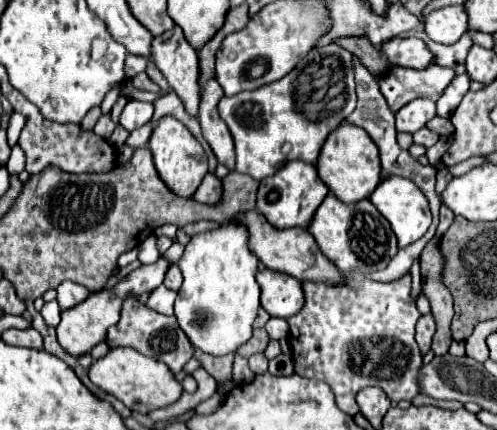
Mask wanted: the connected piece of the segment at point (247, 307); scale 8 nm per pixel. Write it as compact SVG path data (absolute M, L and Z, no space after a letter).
M226 223L192 237L178 267L184 275L174 305L180 329L202 353L214 357L236 353L252 337L252 323L260 309L260 287L256 283L258 259L248 249L248 231L244 225Z

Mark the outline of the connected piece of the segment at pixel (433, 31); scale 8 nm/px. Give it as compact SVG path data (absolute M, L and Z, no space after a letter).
M462 5L442 7L426 15L424 31L436 43L456 43L468 31L468 15Z

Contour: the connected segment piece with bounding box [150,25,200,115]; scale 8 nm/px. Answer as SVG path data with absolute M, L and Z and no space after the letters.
M174 25L168 33L156 35L152 39L150 59L162 71L170 87L184 101L184 107L190 115L198 113L200 103L200 85L198 85L198 53L186 41L182 29Z

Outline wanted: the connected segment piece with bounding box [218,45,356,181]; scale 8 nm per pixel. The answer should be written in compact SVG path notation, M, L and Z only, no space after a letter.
M316 47L312 49L286 77L280 81L268 83L260 89L236 93L232 97L222 97L218 101L218 115L228 125L234 143L236 143L236 171L262 181L264 177L274 175L286 161L304 159L306 163L316 163L320 145L328 137L332 129L346 121L348 113L356 107L356 91L354 91L354 69L352 55L338 47Z

